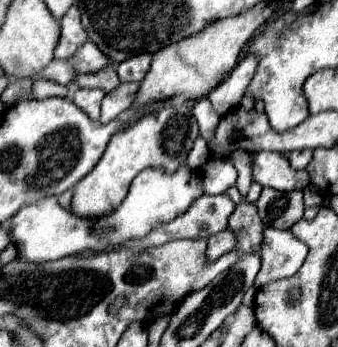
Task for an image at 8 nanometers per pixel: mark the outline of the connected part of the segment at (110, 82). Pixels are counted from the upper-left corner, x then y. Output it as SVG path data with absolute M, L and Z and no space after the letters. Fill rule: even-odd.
M107 66L95 74L79 74L75 78L75 86L79 88L101 88L105 92L111 92L119 86L119 78L117 78L117 72L113 66Z

